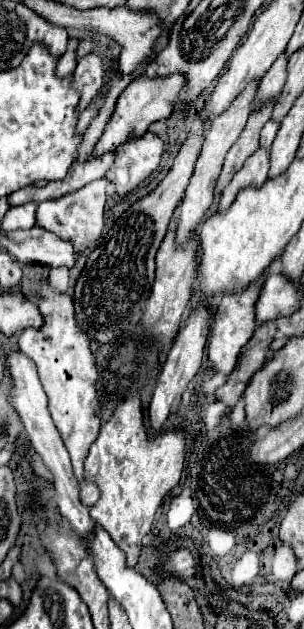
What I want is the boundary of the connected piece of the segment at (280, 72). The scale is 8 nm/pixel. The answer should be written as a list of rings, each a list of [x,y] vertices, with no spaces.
[[[280,54],[276,58],[276,62],[270,66],[270,70],[266,72],[266,76],[260,82],[260,94],[258,94],[258,100],[254,104],[254,110],[258,110],[264,100],[274,98],[274,96],[278,96],[282,92],[282,86],[286,82],[286,74],[288,74],[286,64],[288,64],[286,54]]]

